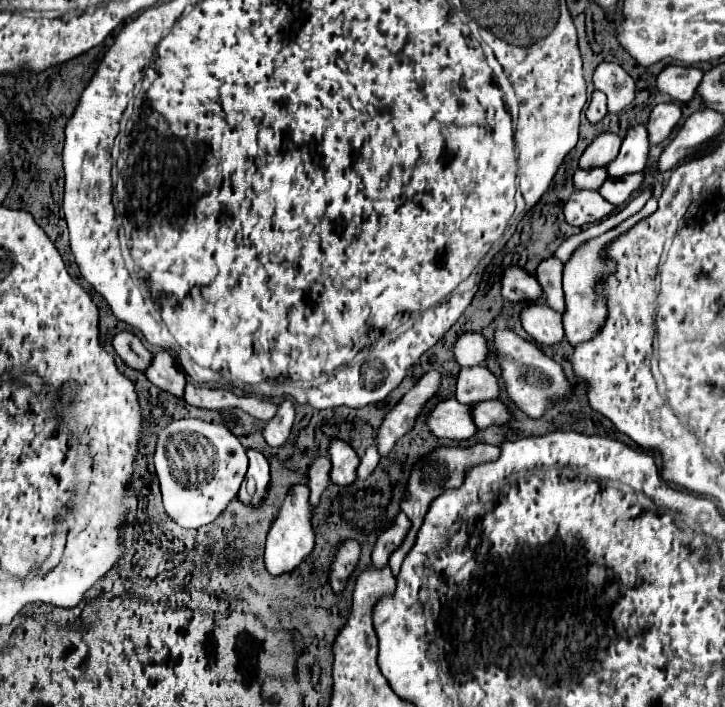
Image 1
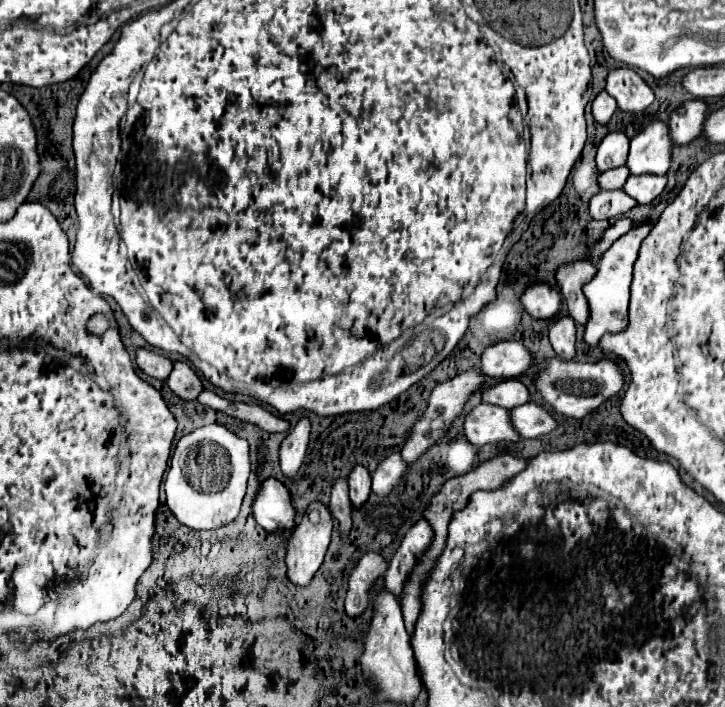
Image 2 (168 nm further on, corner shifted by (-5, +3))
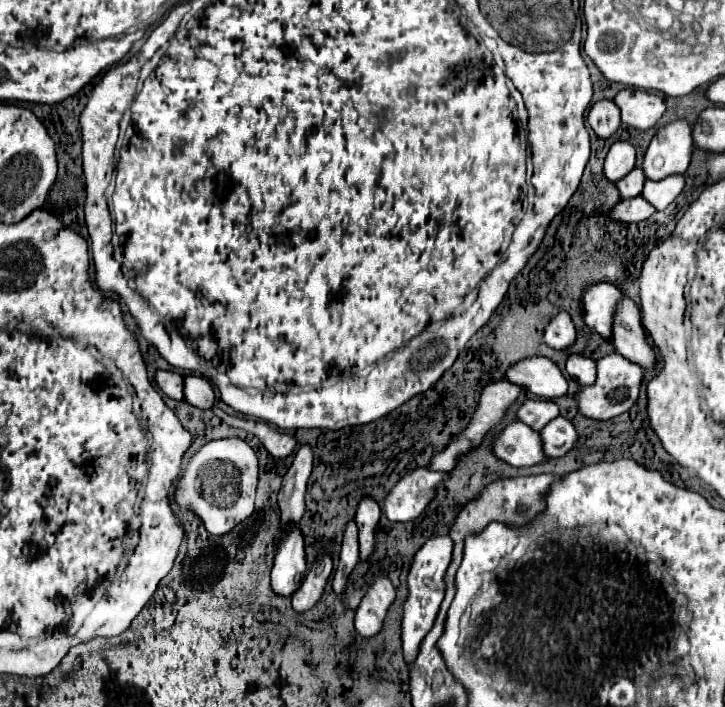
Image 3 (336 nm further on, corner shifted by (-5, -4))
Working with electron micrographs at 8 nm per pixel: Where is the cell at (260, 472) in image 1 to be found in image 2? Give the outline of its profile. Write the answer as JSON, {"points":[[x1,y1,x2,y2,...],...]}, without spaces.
{"points":[[274,476,260,482,260,488,252,504,254,520,268,532,292,530,294,526,294,508,290,504,290,494,282,482]]}

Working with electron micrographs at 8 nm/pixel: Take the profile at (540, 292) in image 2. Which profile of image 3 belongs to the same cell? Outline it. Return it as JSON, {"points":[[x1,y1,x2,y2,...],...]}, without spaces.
{"points":[[562,311,552,319,552,323,548,323,544,333,544,343,558,351,566,351,576,343,576,327,568,313]]}

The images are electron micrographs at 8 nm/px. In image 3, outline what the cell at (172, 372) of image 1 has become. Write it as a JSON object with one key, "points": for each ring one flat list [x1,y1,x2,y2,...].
{"points":[[198,375,186,377,184,395,186,395,186,401,198,409,212,409,216,401,212,385,204,377,198,377]]}

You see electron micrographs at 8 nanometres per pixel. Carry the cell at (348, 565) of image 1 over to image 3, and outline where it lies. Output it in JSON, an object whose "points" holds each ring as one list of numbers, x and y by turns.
{"points":[[378,577,372,587,368,589,368,593,364,595,358,611,356,611,356,631,362,637,374,637,382,631,384,627,384,619,388,615,390,605,394,603,396,597,396,589,392,587,392,583,384,577]]}

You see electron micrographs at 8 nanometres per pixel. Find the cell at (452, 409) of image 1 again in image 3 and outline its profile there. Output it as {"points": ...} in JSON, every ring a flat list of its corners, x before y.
{"points":[[520,421,510,423,498,433,498,439,494,441,494,455,512,467,532,467,548,459,542,449,540,433]]}

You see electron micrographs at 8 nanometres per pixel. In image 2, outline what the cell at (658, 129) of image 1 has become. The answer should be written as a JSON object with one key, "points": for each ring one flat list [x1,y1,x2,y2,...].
{"points":[[690,100,678,106,668,120,668,132,674,144,688,144,702,134,702,126,706,120,706,102]]}

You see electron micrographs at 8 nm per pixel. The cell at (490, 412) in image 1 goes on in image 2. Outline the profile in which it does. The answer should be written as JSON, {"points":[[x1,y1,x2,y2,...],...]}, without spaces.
{"points":[[522,404,510,410,510,420,522,438,538,438,556,428,554,418,538,404]]}

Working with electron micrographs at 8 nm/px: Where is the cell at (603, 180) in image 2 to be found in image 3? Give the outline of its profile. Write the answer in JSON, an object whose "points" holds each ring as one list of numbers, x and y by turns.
{"points":[[632,169,624,179,620,179,616,183,622,199,630,199,630,197,638,197,642,187,644,187,644,181,646,181,646,175,642,169]]}

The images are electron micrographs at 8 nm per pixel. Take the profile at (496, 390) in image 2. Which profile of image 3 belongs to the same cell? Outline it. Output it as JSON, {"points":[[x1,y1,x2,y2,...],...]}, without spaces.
{"points":[[544,399,524,401,524,405,518,409,518,419,524,421,534,431,542,431,558,415,560,415,558,405,554,401,544,401]]}

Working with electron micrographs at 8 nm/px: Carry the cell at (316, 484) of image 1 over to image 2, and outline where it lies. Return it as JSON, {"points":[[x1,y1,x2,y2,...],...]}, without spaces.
{"points":[[346,478,334,480,328,508,330,508,330,514,340,522,340,532,342,532,342,536,348,536,350,526,352,526,352,518,350,518,350,510,352,510,352,508,350,508,348,482,346,482]]}

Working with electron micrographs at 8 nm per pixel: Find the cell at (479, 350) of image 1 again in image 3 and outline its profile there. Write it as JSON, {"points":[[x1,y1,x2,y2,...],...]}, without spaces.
{"points":[[532,357,516,363,506,371,506,377,540,399,558,399,568,393,568,379,558,365,546,357]]}

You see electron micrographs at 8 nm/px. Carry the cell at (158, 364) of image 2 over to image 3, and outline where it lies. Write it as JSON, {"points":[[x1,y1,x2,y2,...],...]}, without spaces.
{"points":[[156,371,156,383,158,387,176,401,184,401,184,377,180,373,172,371]]}

